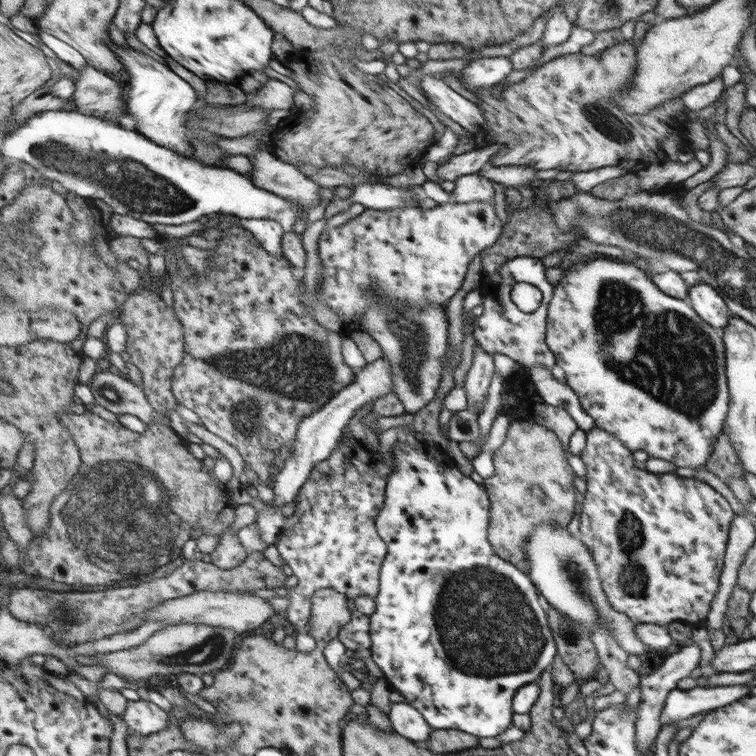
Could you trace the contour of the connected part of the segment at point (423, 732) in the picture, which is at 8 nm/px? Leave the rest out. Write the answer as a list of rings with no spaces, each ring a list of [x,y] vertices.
[[[392,703],[389,718],[395,731],[416,743],[428,740],[434,729],[428,725],[418,710],[407,703]]]

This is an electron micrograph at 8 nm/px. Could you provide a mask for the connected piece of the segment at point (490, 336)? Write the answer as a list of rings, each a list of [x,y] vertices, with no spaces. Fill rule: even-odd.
[[[518,256],[518,258],[502,264],[496,272],[484,273],[479,287],[483,296],[481,303],[483,313],[473,320],[473,337],[476,344],[482,345],[492,356],[496,352],[509,356],[522,367],[526,367],[528,371],[534,366],[550,370],[555,366],[554,354],[550,352],[550,348],[546,344],[548,305],[550,305],[550,299],[554,293],[554,286],[548,281],[545,272],[547,263],[547,260],[531,256]],[[518,282],[532,284],[542,292],[542,301],[536,311],[522,312],[512,302],[511,289]]]

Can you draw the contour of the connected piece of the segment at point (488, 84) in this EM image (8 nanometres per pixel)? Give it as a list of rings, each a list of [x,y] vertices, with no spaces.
[[[505,56],[482,57],[469,63],[458,78],[468,91],[491,89],[512,72],[510,58]]]

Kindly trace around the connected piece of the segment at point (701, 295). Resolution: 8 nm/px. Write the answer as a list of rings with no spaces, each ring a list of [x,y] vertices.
[[[699,282],[688,290],[690,305],[707,323],[711,323],[716,329],[728,326],[727,301],[722,304],[722,296],[716,292],[715,287]]]

